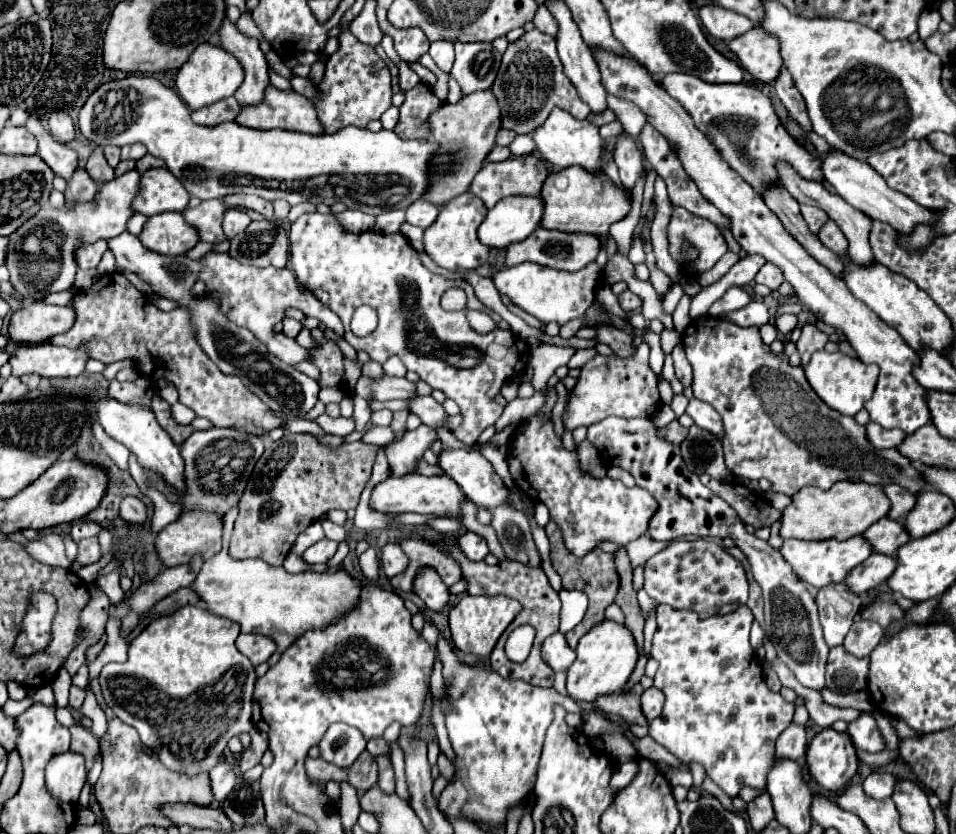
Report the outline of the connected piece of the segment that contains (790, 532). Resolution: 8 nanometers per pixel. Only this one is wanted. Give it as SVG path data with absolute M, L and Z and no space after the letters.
M836 482L830 490L804 488L792 498L792 504L782 512L782 538L800 538L800 540L824 540L840 538L848 540L856 534L864 534L874 522L888 516L892 504L882 486L866 482Z

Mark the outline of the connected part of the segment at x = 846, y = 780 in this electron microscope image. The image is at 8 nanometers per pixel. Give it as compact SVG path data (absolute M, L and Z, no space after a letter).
M832 728L814 736L806 750L806 764L812 778L824 790L844 790L858 774L858 754L846 732Z

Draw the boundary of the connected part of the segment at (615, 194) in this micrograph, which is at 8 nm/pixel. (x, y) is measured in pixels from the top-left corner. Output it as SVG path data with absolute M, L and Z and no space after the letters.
M570 166L554 172L544 182L542 198L546 202L544 228L562 232L586 232L606 236L614 222L626 218L632 210L632 192L626 186L616 186L604 172L588 172L582 166Z

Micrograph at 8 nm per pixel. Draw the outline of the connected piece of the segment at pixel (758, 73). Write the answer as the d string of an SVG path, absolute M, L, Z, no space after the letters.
M748 30L728 42L728 50L740 66L760 82L772 82L782 68L776 38L768 38L762 30Z

